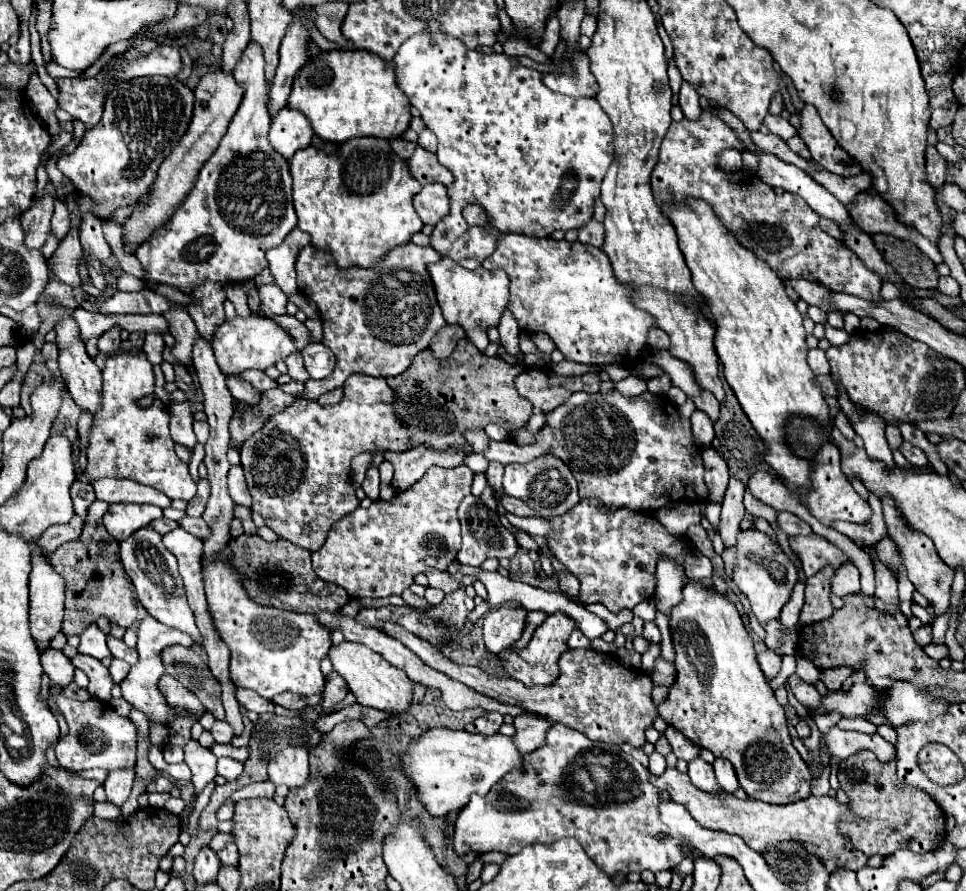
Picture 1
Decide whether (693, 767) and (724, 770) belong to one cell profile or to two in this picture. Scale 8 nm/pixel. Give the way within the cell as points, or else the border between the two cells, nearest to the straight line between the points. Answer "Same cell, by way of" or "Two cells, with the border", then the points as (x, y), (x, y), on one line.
Two cells, with the border (713, 764), (713, 769), (718, 784), (727, 791)

